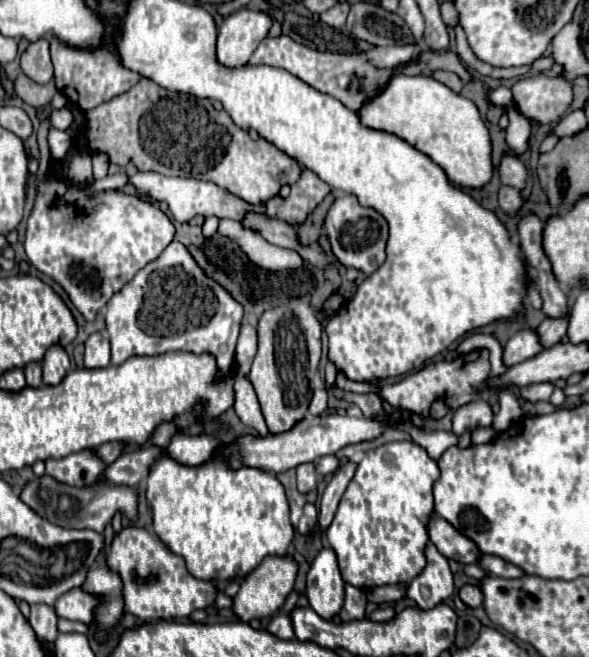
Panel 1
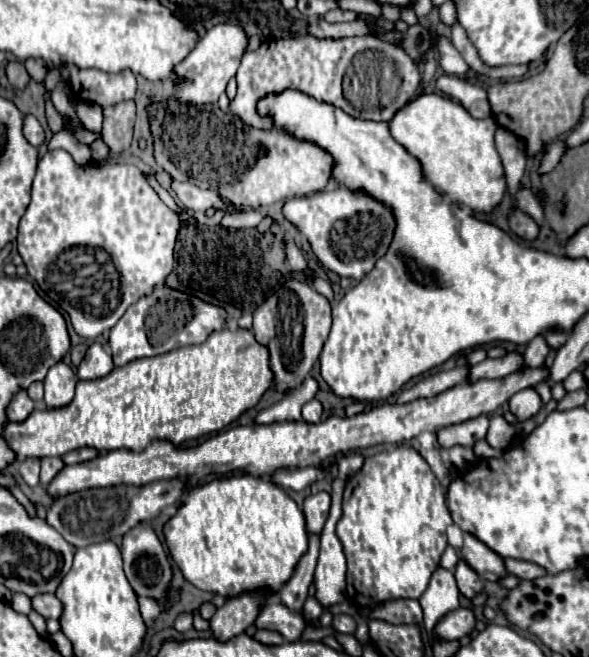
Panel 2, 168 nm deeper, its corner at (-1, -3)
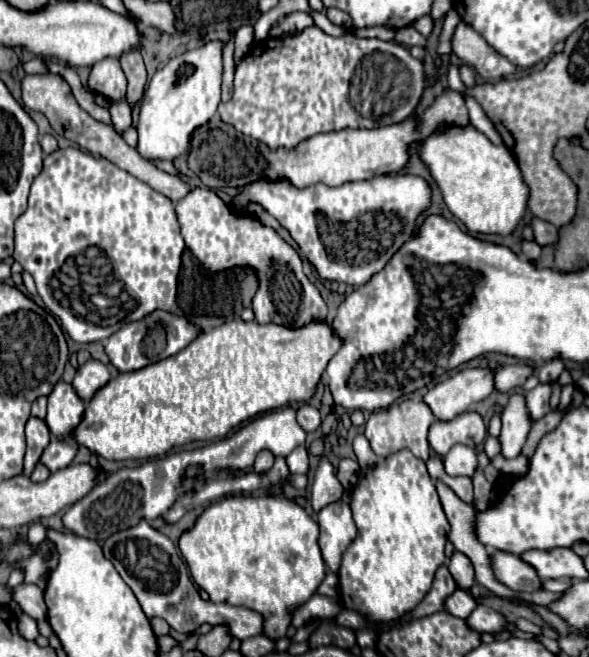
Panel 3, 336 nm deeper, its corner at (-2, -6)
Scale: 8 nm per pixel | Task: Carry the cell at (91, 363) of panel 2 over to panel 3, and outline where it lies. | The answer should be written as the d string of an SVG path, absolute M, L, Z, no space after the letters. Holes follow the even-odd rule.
M88 360L86 364L82 364L72 380L74 390L78 392L78 396L88 402L92 398L92 394L102 388L106 382L110 380L110 372L106 368L106 364L102 364L100 360Z

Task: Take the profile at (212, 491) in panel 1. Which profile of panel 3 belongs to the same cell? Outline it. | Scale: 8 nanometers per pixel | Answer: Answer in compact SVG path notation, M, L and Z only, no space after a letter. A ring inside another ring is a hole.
M238 494L216 500L196 518L194 526L180 536L178 548L190 568L192 580L208 592L212 602L230 602L232 606L244 606L264 616L302 606L316 592L326 574L318 548L318 524L290 498Z

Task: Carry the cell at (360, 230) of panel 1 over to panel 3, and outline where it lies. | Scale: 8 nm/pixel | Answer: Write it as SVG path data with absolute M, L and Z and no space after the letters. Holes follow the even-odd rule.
M404 174L404 176L374 176L370 180L348 182L338 188L328 188L324 184L310 186L306 190L298 190L288 182L256 182L246 186L234 202L262 204L296 240L302 254L314 264L318 274L326 280L344 282L350 286L362 286L370 280L370 276L386 266L394 252L416 232L416 218L430 206L430 188L426 180L420 176Z

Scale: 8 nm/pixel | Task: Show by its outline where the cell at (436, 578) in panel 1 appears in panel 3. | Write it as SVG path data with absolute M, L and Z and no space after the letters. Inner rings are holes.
M456 590L452 592L452 596L448 596L448 600L444 600L444 610L456 618L468 618L474 608L476 600L464 590Z

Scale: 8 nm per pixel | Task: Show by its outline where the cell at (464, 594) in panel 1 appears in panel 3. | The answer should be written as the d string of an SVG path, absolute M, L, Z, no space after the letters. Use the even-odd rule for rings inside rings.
M454 552L454 556L450 558L450 564L448 564L448 570L450 570L452 578L456 580L458 588L462 588L462 590L472 588L472 584L474 584L474 568L472 568L472 562L464 554Z

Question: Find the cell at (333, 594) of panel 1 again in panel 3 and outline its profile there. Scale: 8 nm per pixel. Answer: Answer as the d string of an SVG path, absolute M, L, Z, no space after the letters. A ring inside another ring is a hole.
M344 500L328 504L326 508L322 508L318 512L316 520L320 526L318 544L322 550L322 558L328 566L328 570L338 574L342 554L356 536L356 526L352 520L350 506Z

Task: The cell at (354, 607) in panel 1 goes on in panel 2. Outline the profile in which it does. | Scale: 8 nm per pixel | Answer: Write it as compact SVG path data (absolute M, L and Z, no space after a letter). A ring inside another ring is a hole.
M333 615L331 625L339 633L355 633L355 619L349 615Z

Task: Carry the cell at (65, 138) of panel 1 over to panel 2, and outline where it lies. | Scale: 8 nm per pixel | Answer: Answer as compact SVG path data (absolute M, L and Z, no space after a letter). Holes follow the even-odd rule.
M53 149L47 151L43 155L43 159L39 161L37 167L37 175L33 179L33 189L31 189L31 203L25 211L25 215L21 217L19 223L19 235L17 235L17 251L23 257L23 263L29 271L29 277L47 293L49 299L53 299L63 311L67 311L71 325L75 329L75 333L83 339L95 339L99 337L103 331L111 329L127 311L129 305L133 305L137 299L151 295L153 289L157 285L163 285L169 277L169 273L173 271L175 265L175 241L177 241L177 233L181 229L181 221L177 217L175 211L171 211L157 195L157 191L149 185L147 177L143 171L139 171L135 165L127 165L127 163L103 163L103 165L77 165L73 161L73 157L65 151L65 149Z

